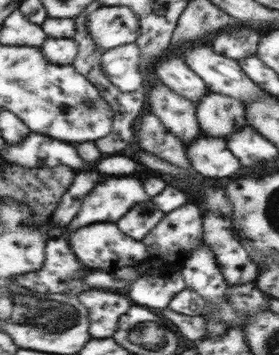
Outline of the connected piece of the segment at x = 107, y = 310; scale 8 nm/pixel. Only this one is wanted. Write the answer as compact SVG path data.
M99 289L83 291L77 298L87 307L87 314L91 315L89 334L95 339L112 338L117 331L119 317L131 307L127 297Z

